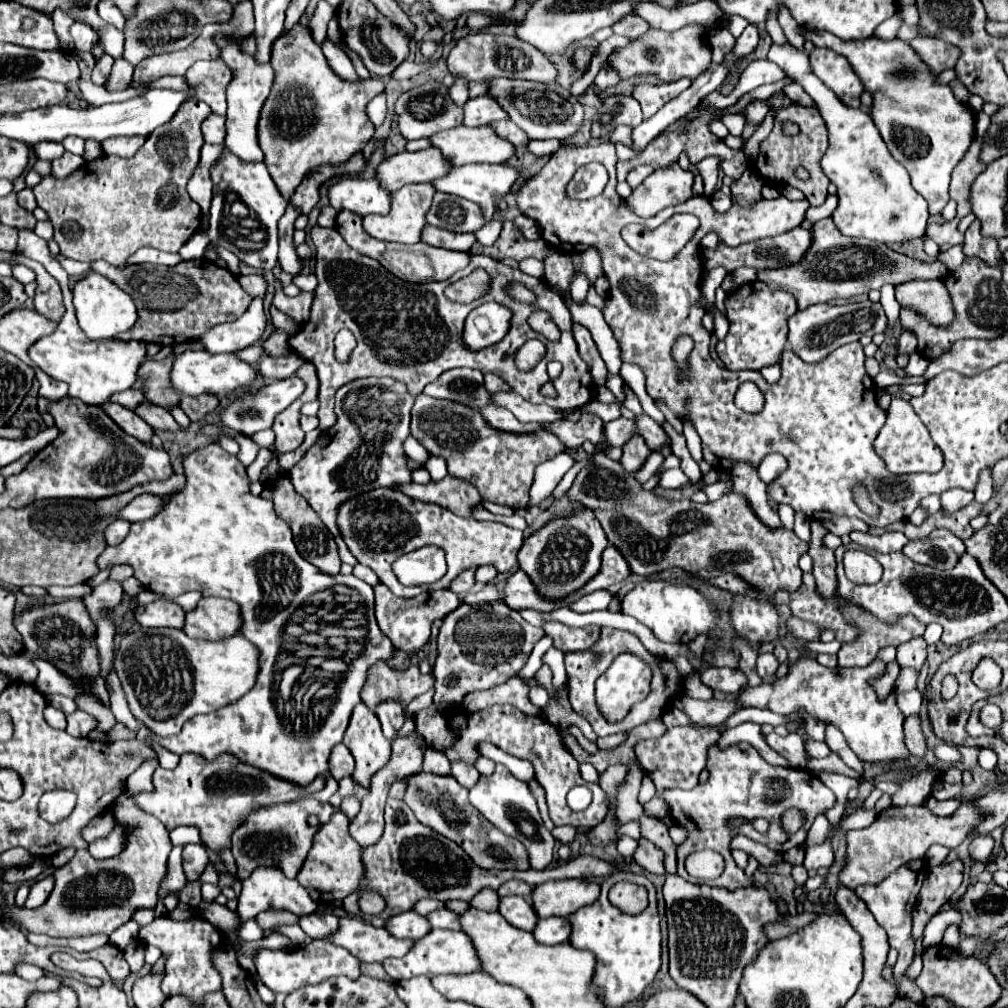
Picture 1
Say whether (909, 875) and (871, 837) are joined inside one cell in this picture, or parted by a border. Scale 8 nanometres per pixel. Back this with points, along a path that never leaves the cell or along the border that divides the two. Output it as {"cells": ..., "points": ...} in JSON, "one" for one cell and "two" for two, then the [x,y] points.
{"cells":"two","points":[[855,891],[857,886],[863,884],[879,884],[887,876],[901,868],[901,866],[905,866]]}

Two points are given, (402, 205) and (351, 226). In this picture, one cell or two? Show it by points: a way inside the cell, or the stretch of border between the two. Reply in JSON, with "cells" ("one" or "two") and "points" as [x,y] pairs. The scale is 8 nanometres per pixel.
{"cells":"two","points":[[362,217],[362,225],[366,233],[377,240],[398,242],[406,245],[416,244],[421,241]]}

